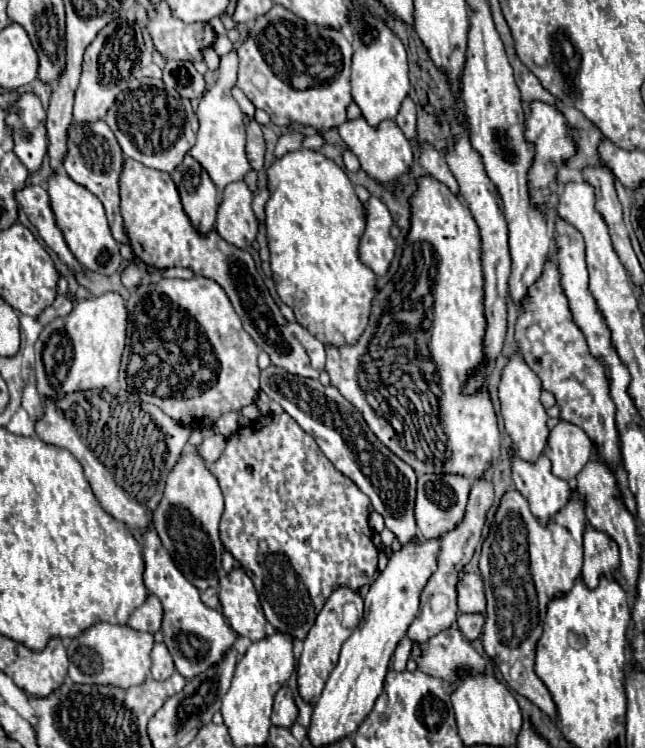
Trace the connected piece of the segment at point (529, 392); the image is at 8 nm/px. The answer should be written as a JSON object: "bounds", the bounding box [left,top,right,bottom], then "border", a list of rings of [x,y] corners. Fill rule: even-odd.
{"bounds":[498,355,550,463],"border":[[[520,355],[510,357],[508,365],[504,367],[500,385],[498,385],[498,397],[500,397],[500,405],[502,405],[506,433],[516,443],[518,457],[524,461],[530,461],[530,463],[534,463],[544,453],[548,435],[550,435],[550,429],[546,425],[548,415],[540,403],[540,393],[542,393],[542,385],[540,385],[540,379],[536,377],[536,373],[524,363],[524,359]]]}

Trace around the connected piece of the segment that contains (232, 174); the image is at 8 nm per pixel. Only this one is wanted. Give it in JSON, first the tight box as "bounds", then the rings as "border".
{"bounds":[190,53,250,193],"border":[[[230,53],[221,57],[219,67],[219,77],[216,85],[204,93],[198,105],[198,119],[200,119],[200,129],[198,129],[198,141],[192,147],[190,155],[208,171],[210,179],[218,187],[220,193],[224,193],[226,185],[244,181],[250,163],[246,159],[246,127],[244,127],[244,115],[238,107],[238,103],[232,97],[232,87],[236,83],[236,71],[238,71],[238,53]]]}

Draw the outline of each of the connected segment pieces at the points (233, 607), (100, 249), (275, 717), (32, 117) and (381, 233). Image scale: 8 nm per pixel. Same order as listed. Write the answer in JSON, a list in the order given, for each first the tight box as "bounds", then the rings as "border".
[{"bounds":[218,569,268,641],"border":[[[234,569],[228,575],[228,581],[220,581],[218,597],[224,617],[238,635],[248,637],[250,641],[264,639],[268,635],[268,625],[258,601],[258,593],[252,585],[252,579],[248,579],[244,571]]]},{"bounds":[48,171,128,277],"border":[[[58,171],[56,175],[50,177],[48,195],[50,195],[50,205],[54,211],[56,223],[62,229],[62,235],[70,251],[74,253],[74,257],[88,271],[94,271],[102,277],[112,277],[114,273],[122,273],[128,261],[120,253],[120,243],[116,243],[116,239],[110,233],[108,219],[100,199],[94,193],[90,193],[86,187],[74,183],[64,171]]]},{"bounds":[272,685,298,729],"border":[[[284,685],[274,697],[274,711],[272,711],[272,725],[290,729],[298,717],[298,709],[294,705],[290,689]]]},{"bounds":[8,93,46,173],"border":[[[22,93],[8,113],[8,125],[14,129],[14,153],[22,165],[36,173],[46,155],[46,111],[34,93]]]},{"bounds":[360,197,396,275],"border":[[[370,197],[366,213],[368,223],[360,241],[360,257],[376,275],[386,275],[396,253],[396,243],[390,235],[392,217],[386,205],[380,203],[376,197]]]}]

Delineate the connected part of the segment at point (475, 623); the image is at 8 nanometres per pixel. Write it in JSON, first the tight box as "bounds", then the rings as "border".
{"bounds":[458,615,484,641],"border":[[[460,615],[458,617],[458,627],[466,641],[476,641],[482,635],[484,627],[484,617],[482,615]]]}

